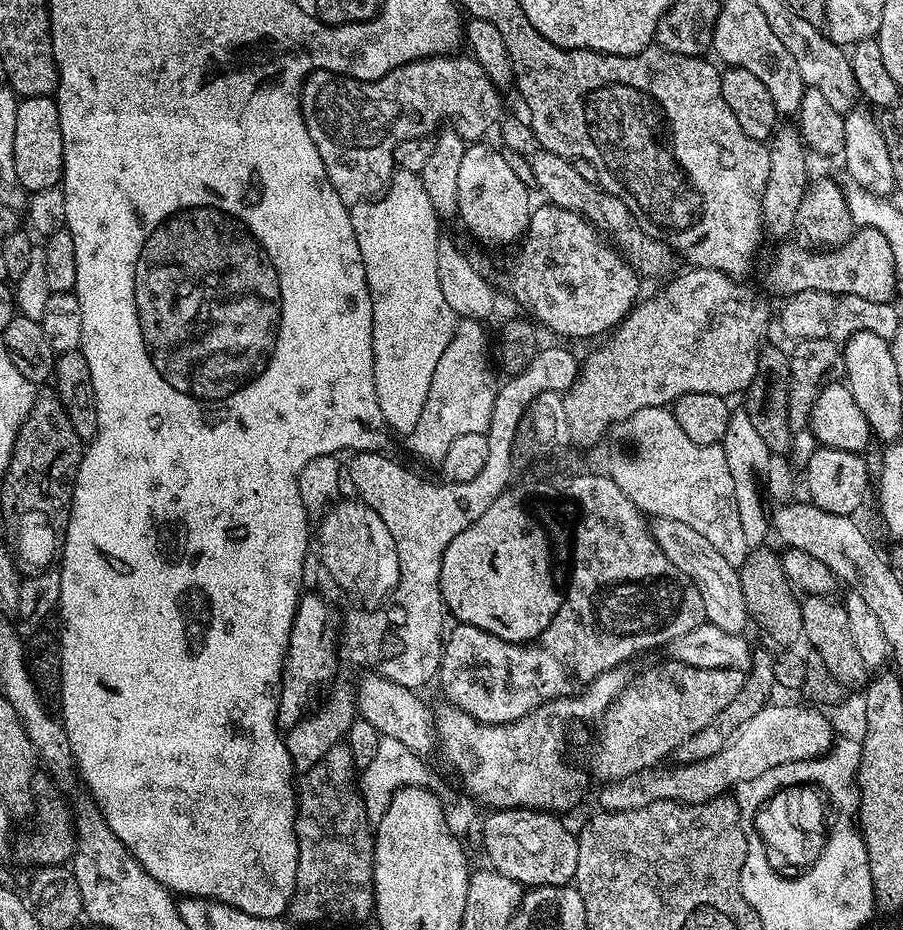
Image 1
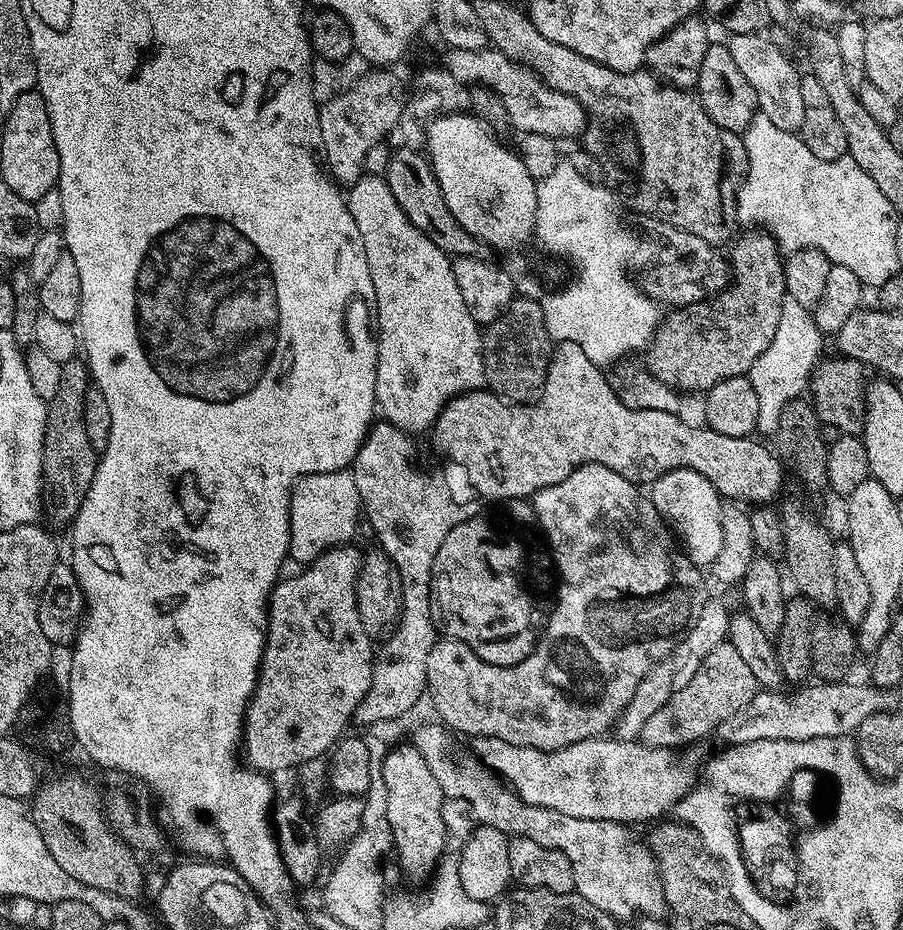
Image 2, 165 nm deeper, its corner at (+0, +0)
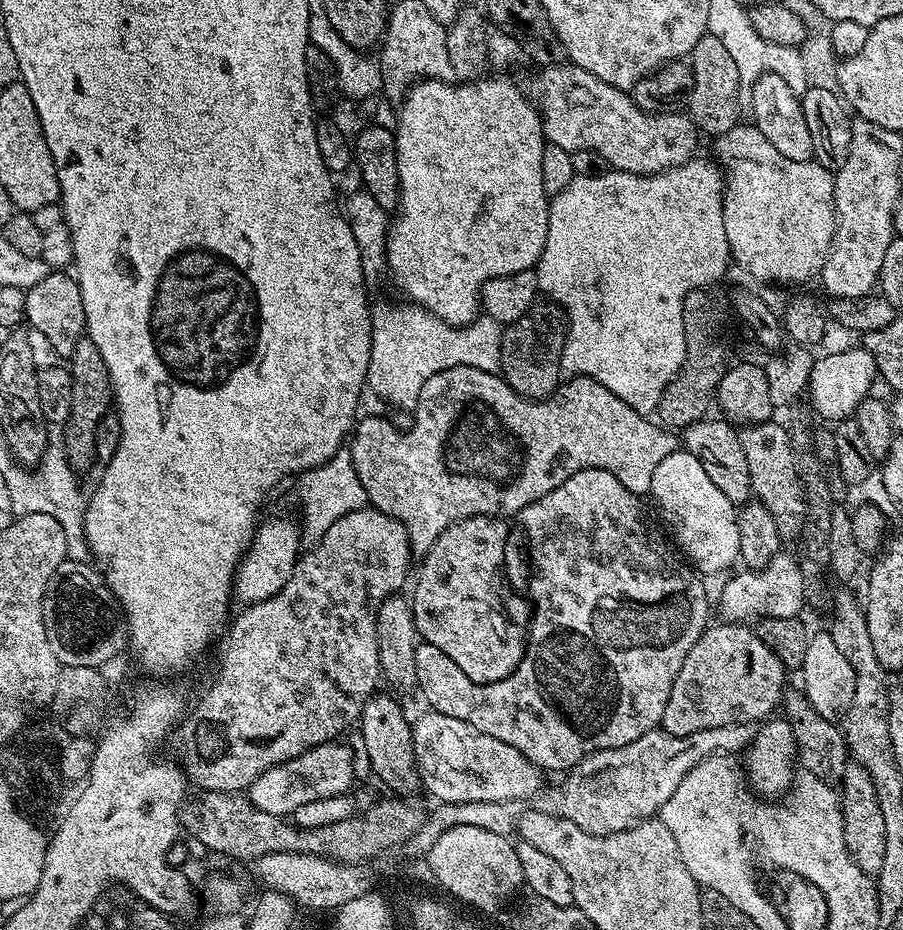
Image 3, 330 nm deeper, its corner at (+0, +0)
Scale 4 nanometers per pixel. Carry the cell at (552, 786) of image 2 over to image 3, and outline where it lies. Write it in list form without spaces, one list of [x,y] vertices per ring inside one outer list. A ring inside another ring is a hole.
[[[431,710],[425,713],[412,724],[412,749],[423,791],[428,791],[433,801],[528,802],[541,791],[541,769],[514,750],[514,746],[506,746],[506,742],[498,742],[498,738],[474,730],[474,726],[458,718]]]

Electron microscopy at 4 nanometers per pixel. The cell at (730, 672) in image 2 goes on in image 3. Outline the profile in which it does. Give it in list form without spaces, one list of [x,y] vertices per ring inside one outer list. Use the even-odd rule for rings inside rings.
[[[740,622],[713,623],[705,628],[698,642],[694,642],[690,654],[686,654],[686,662],[682,662],[678,678],[674,678],[660,724],[665,732],[685,736],[698,730],[714,730],[714,726],[755,725],[767,721],[775,713],[772,711],[781,707],[784,699],[784,675],[786,669],[778,654],[774,654],[774,650],[770,650],[770,646],[766,646],[766,642],[762,642],[762,638],[758,638],[751,627]]]

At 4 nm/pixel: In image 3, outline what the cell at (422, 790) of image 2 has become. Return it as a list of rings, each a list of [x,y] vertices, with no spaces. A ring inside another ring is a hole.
[[[373,694],[360,712],[358,729],[360,740],[364,743],[364,752],[368,755],[368,764],[372,772],[389,788],[389,793],[400,798],[408,798],[412,792],[420,792],[422,785],[416,773],[414,750],[412,749],[412,724],[404,717],[404,712],[388,696]]]

